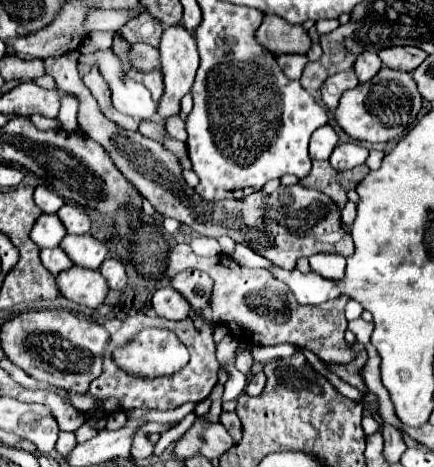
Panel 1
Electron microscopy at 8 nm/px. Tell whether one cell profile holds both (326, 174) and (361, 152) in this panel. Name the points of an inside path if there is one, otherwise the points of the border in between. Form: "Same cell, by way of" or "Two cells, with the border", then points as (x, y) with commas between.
Two cells, with the border (329, 160), (333, 168), (338, 171), (350, 170), (351, 168), (366, 164)

